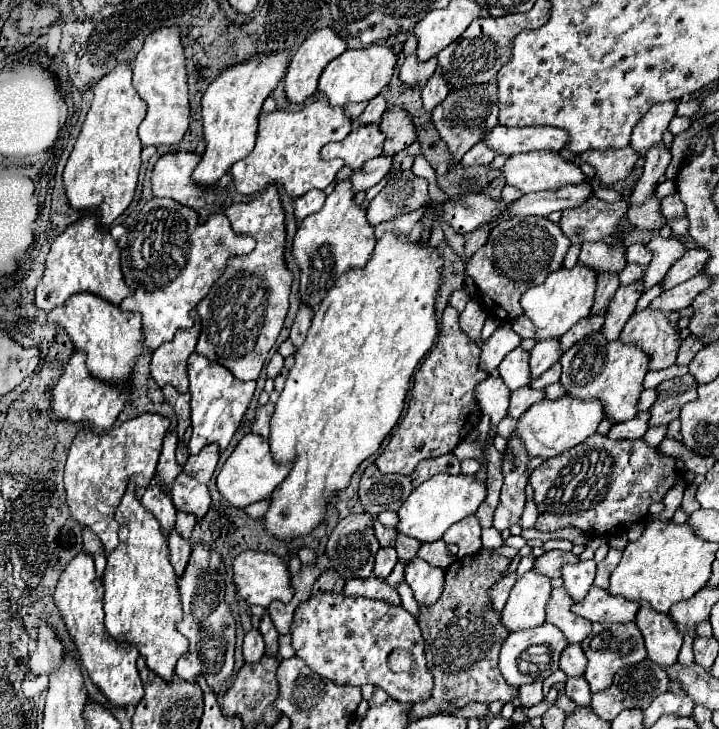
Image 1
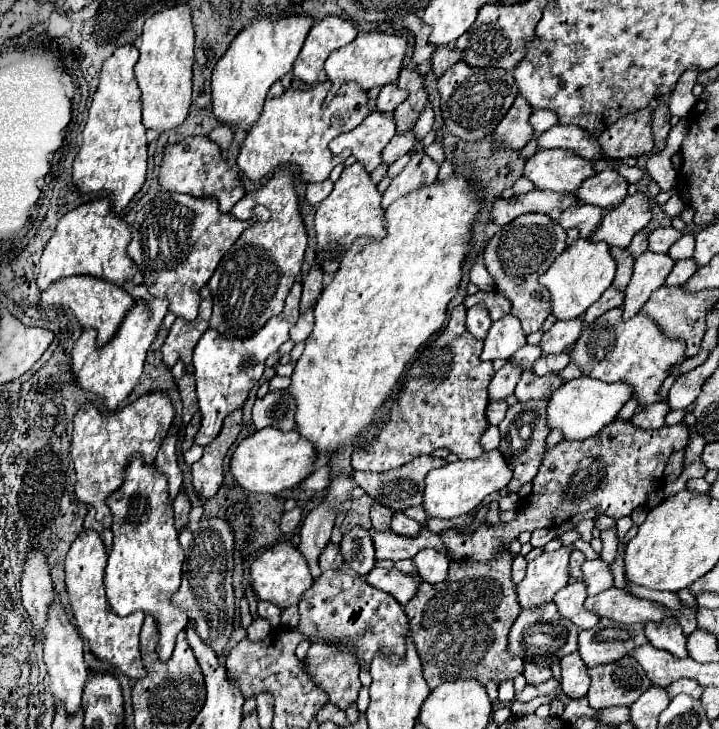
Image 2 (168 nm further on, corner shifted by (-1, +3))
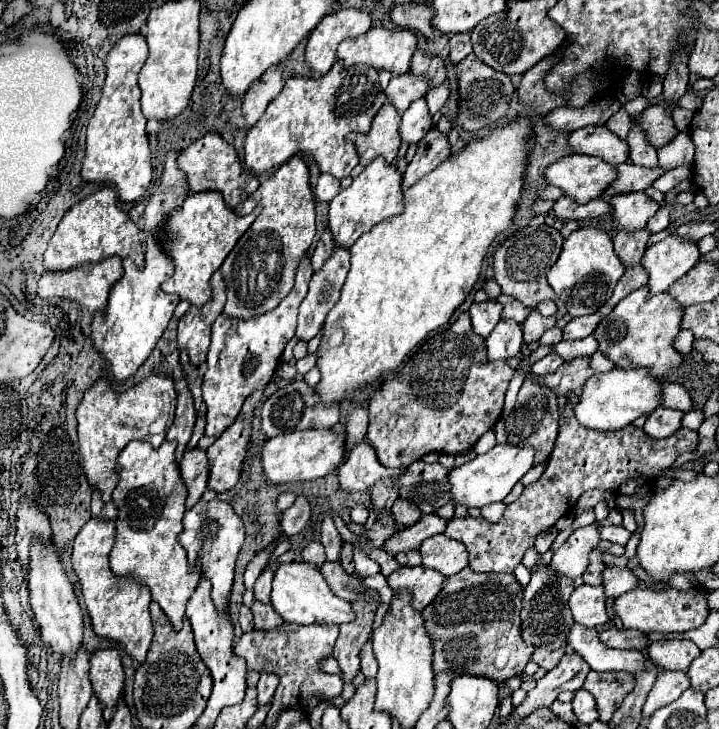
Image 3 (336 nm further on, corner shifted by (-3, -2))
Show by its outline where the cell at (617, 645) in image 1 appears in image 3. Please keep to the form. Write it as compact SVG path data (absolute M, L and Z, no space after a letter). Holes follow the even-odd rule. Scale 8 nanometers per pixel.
M609 628L599 634L599 640L609 646L609 648L625 648L625 650L645 650L649 640L647 634L641 630L619 630L619 628Z

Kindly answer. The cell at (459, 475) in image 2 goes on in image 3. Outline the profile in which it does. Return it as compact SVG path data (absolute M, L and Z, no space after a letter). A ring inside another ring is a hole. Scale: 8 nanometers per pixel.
M497 444L489 452L479 454L473 460L449 472L451 502L455 506L461 504L465 508L483 508L487 504L499 502L511 492L511 488L521 480L521 476L531 470L531 466L533 466L533 448L515 448L511 444Z

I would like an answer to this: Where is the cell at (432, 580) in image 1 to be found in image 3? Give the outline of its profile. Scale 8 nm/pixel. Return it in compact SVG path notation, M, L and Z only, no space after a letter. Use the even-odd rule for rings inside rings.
M437 534L425 540L419 548L425 568L433 568L443 576L453 576L467 566L465 546L457 540L449 540L443 534Z

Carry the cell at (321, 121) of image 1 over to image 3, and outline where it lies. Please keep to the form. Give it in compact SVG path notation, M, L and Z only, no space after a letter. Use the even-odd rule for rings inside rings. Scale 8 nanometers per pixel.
M335 62L329 74L321 78L289 78L281 94L247 132L245 168L259 176L281 166L295 154L305 154L317 162L321 172L331 172L339 180L349 176L359 164L359 156L355 146L345 142L345 136L369 128L373 116L387 100L375 84L379 84L379 78L373 68L359 64L355 70L343 70L341 62Z

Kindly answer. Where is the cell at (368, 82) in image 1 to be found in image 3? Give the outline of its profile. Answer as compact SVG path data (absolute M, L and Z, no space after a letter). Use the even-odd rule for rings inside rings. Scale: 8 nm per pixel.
M371 28L369 32L365 32L363 36L359 36L355 40L343 40L339 44L337 60L343 62L343 68L351 68L353 64L365 64L375 70L387 70L387 72L391 72L391 76L401 76L401 74L409 72L409 64L411 64L411 56L413 56L415 48L417 48L417 36L409 30Z

